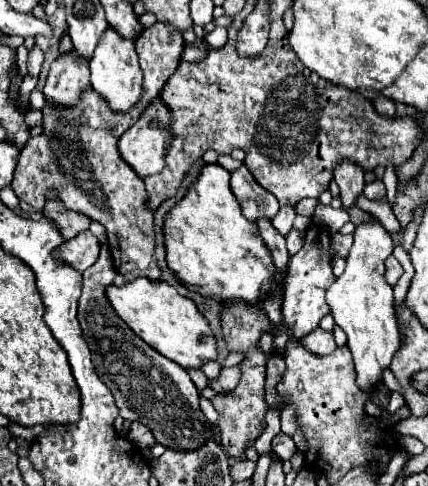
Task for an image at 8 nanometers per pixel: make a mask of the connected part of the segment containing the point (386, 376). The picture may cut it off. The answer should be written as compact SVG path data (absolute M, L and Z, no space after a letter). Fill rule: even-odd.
M386 368L382 372L383 382L389 388L391 392L396 391L402 395L404 398L404 391L400 384L398 383L397 379L394 377L392 371L389 368Z

